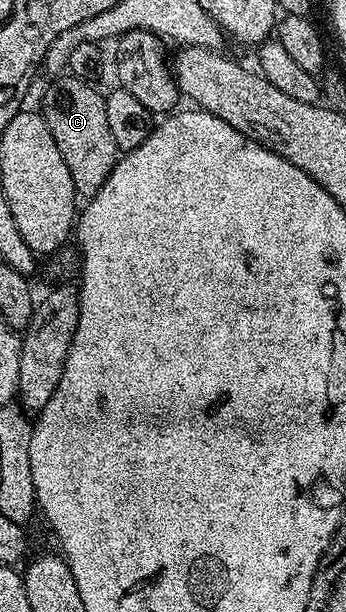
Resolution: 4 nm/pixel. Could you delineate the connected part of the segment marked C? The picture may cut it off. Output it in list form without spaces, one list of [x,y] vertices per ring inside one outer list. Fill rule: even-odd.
[[[70,74],[52,79],[50,83],[43,96],[41,115],[49,126],[49,134],[53,134],[53,142],[57,142],[57,150],[61,150],[61,158],[65,158],[65,166],[69,166],[76,197],[90,198],[105,186],[109,174],[121,159],[109,130],[104,93],[91,85],[94,83]]]

